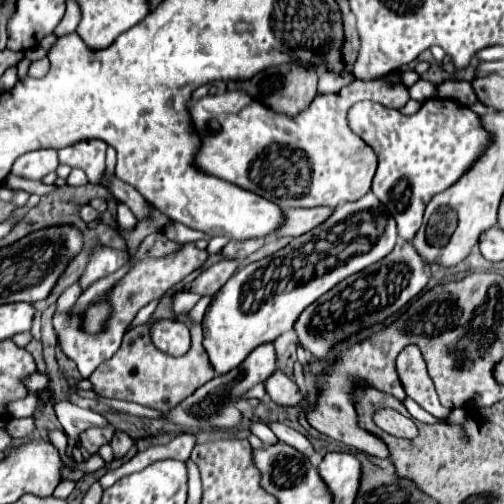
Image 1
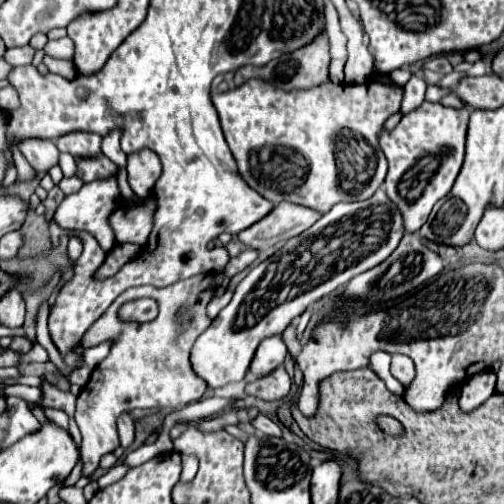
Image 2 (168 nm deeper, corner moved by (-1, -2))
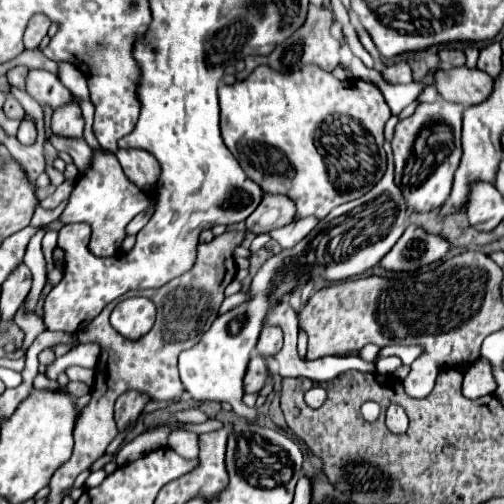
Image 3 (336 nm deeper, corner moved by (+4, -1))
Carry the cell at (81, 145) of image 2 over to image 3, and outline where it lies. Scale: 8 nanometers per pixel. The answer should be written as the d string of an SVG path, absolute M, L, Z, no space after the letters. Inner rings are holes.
M71 102L69 106L63 106L61 110L53 112L51 118L51 132L63 138L83 138L83 116L77 102Z

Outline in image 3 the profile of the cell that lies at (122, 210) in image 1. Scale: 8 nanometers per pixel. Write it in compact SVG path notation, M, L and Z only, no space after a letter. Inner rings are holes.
M59 62L57 64L57 76L59 80L73 92L79 108L83 110L83 118L85 118L85 142L97 150L101 148L97 138L93 136L93 130L91 130L91 124L93 124L93 104L91 104L91 98L89 98L89 90L87 90L87 76L71 62Z

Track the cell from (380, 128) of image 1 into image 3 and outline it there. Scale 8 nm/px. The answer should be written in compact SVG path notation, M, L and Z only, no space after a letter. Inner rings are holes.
M437 100L433 104L419 104L417 110L409 118L399 120L399 124L395 126L395 134L391 140L393 164L395 164L395 184L399 186L405 202L415 212L437 210L449 198L453 174L455 174L459 160L461 160L461 118L463 118L463 110L465 108L461 104L453 104L447 100Z

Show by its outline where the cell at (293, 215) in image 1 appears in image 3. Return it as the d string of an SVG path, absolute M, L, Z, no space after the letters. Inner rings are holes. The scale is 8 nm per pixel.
M265 194L257 210L245 220L247 232L265 234L295 222L295 202L285 196Z

